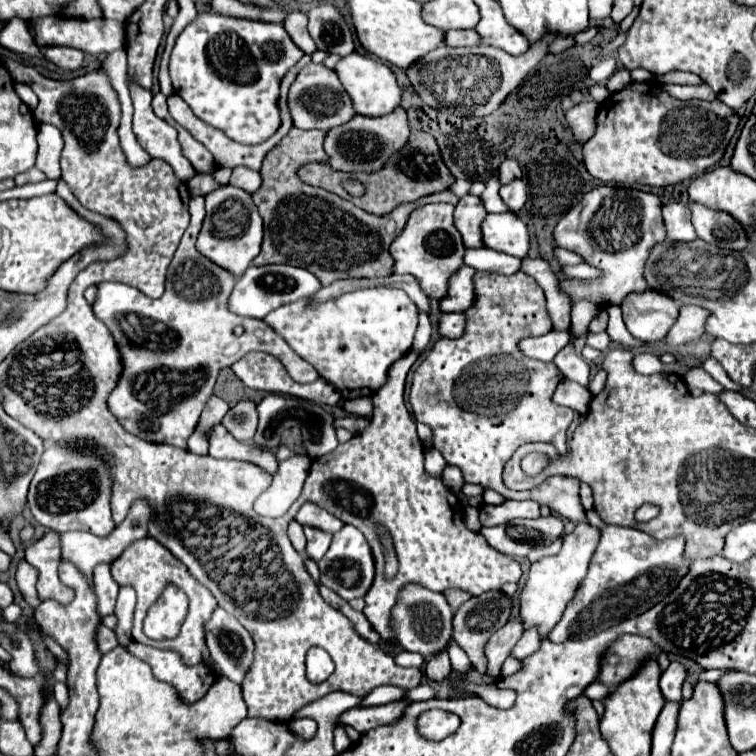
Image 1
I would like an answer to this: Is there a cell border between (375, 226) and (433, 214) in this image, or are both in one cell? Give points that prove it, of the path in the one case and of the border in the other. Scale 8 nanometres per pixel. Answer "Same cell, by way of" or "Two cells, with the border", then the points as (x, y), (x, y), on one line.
Two cells, with the border (393, 274), (395, 261), (390, 253), (390, 247), (394, 239), (398, 237), (399, 232), (403, 231), (412, 211), (427, 204), (449, 203), (455, 206)

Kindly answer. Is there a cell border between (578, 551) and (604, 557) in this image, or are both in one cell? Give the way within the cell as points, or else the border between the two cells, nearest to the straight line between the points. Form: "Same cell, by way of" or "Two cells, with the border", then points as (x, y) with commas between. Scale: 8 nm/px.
Two cells, with the border (554, 627), (562, 618), (566, 605), (576, 594), (580, 583), (586, 578), (590, 561), (596, 552), (596, 547), (601, 537), (600, 529), (587, 522)

